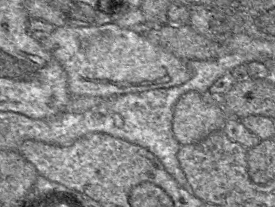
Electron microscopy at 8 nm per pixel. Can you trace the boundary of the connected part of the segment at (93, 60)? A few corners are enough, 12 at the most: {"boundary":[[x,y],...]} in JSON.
{"boundary":[[116,23],[39,41],[72,96],[179,86],[185,60]]}

